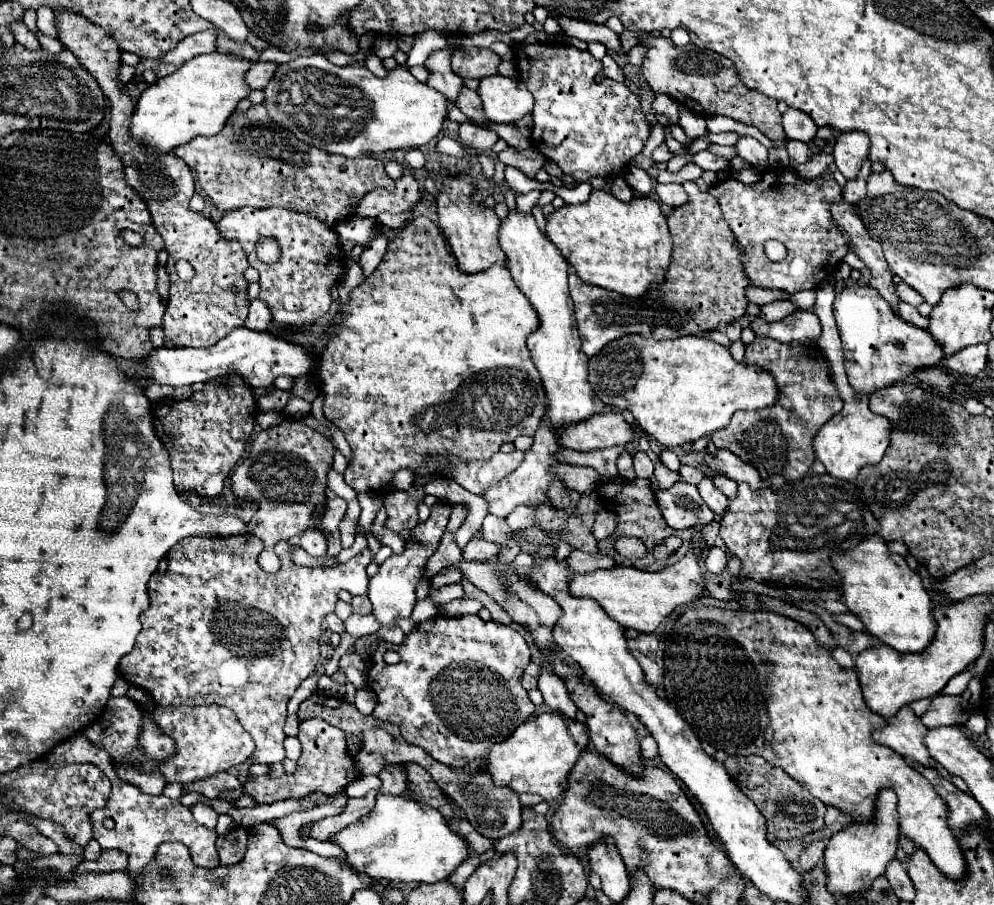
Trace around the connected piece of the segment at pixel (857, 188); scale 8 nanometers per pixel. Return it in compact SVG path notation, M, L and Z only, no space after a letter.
M865 159L863 165L861 165L859 177L853 179L853 181L847 181L847 185L843 187L843 199L845 199L847 203L853 205L853 203L857 203L857 201L861 201L861 199L865 197L865 185L867 185L869 173L871 173L871 161Z

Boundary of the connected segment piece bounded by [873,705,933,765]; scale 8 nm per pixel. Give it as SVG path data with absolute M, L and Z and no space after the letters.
M903 705L895 717L887 719L887 725L875 731L875 741L891 747L895 753L905 757L907 761L917 761L921 765L931 765L931 757L923 747L923 737L927 727L913 713L909 705Z

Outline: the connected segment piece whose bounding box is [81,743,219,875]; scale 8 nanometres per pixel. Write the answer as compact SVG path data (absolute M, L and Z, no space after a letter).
M89 743L87 749L93 751L91 759L81 757L81 763L97 765L105 775L109 775L109 781L113 783L113 791L111 791L111 797L109 797L107 805L103 809L91 811L93 837L99 841L99 845L103 849L125 851L129 855L127 871L131 875L141 873L143 867L153 861L155 851L163 841L181 841L181 843L185 843L189 847L191 861L199 867L205 867L205 869L219 867L219 855L217 855L217 849L215 849L217 833L213 829L205 829L203 825L197 825L189 807L183 807L179 801L169 799L165 795L151 797L151 795L141 793L139 789L135 789L133 785L129 785L129 783L125 783L117 777L117 773L113 771L113 761L107 755L107 751L103 751L103 749L99 749L91 743Z

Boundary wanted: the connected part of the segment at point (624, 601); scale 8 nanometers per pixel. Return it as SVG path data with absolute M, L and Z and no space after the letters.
M687 553L673 567L665 567L661 571L641 571L635 567L613 567L613 569L597 569L587 575L575 575L571 579L571 593L575 597L593 597L605 613L617 623L637 629L641 633L653 633L659 623L679 605L691 603L703 595L707 595L703 571L695 559L695 555Z

